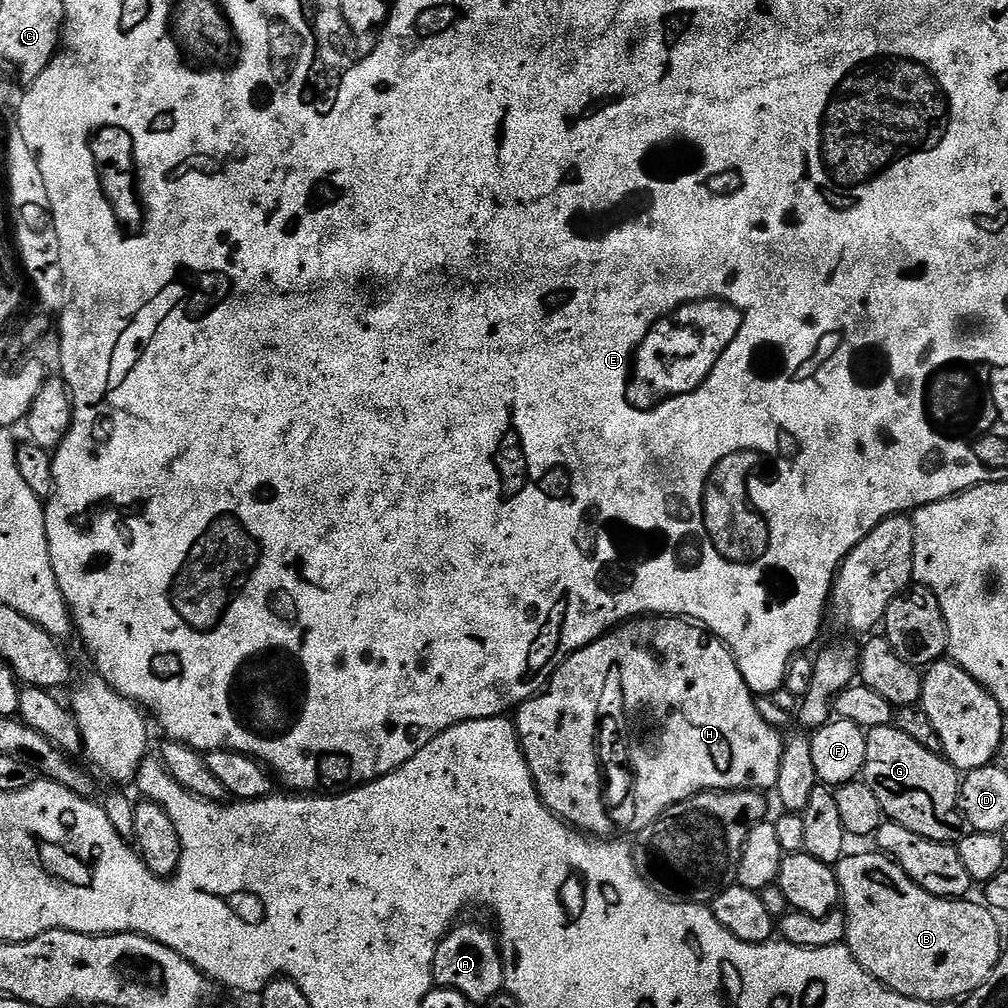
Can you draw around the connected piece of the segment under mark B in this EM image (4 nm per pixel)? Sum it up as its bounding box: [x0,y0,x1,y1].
[834,851,1002,1006]

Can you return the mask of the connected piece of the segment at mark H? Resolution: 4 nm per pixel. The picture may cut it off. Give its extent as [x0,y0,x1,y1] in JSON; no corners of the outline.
[514,615,785,838]

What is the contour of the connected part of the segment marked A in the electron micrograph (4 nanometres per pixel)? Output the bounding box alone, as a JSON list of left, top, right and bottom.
[432,922,505,1005]

